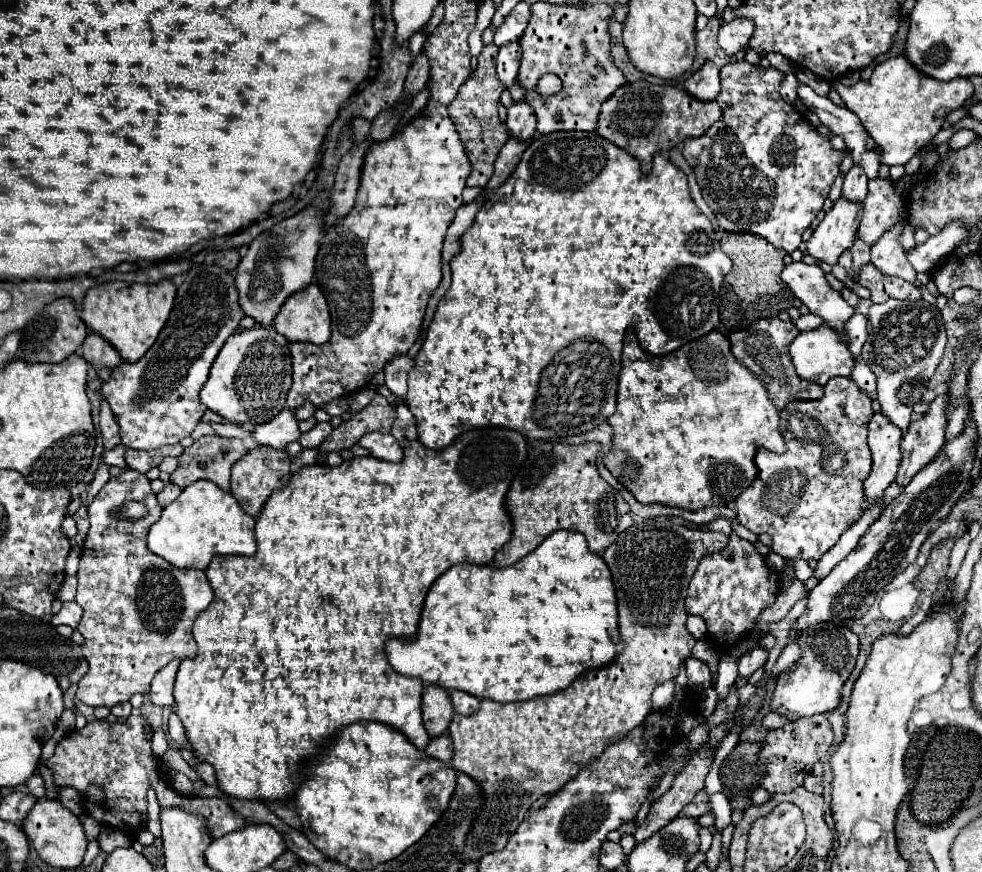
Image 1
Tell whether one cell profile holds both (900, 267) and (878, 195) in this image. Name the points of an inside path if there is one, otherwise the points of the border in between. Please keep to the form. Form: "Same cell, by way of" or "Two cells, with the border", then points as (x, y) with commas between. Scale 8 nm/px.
Two cells, with the border (870, 247), (882, 239), (892, 227), (895, 227), (900, 221), (904, 220)

